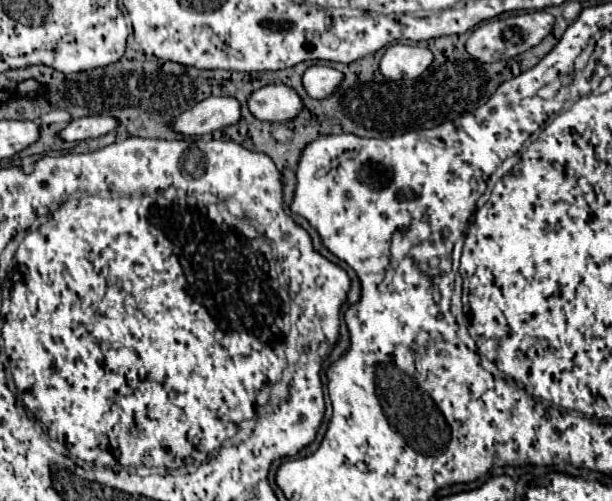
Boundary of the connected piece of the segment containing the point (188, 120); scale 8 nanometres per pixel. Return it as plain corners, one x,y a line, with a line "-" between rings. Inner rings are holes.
212,96
198,102
192,110
184,112
172,128
186,136
202,136
212,134
214,130
222,130
240,120
240,102
232,96

